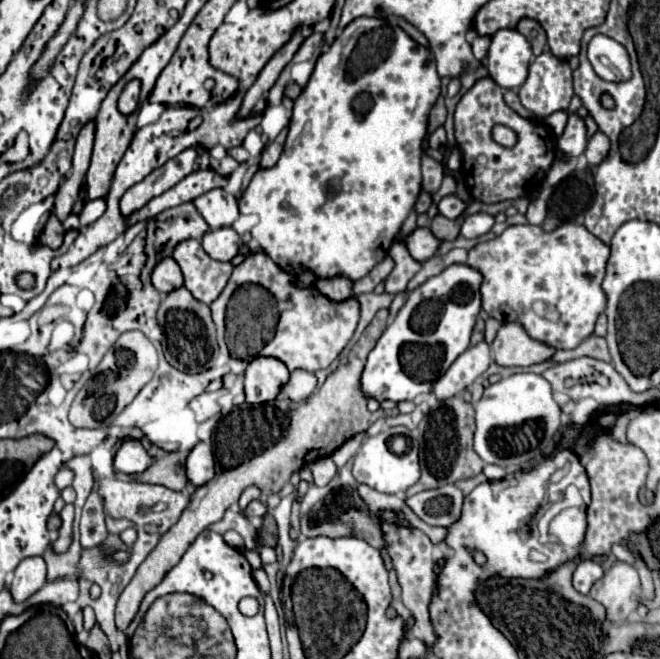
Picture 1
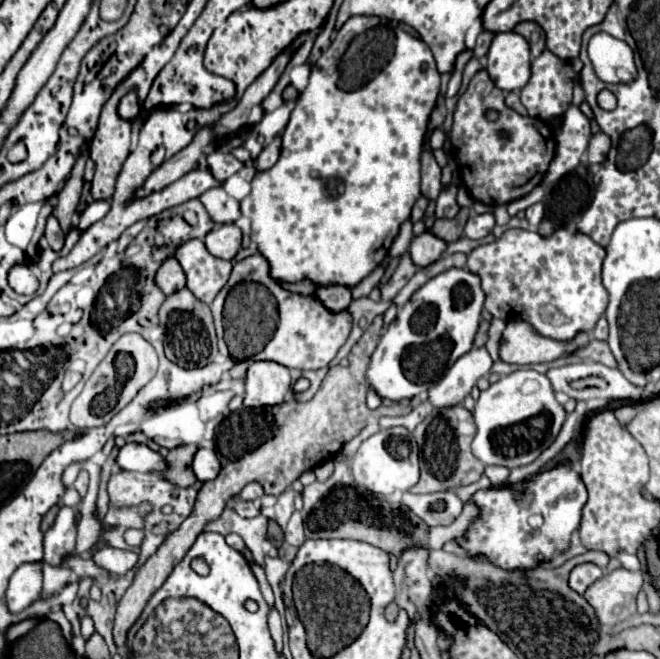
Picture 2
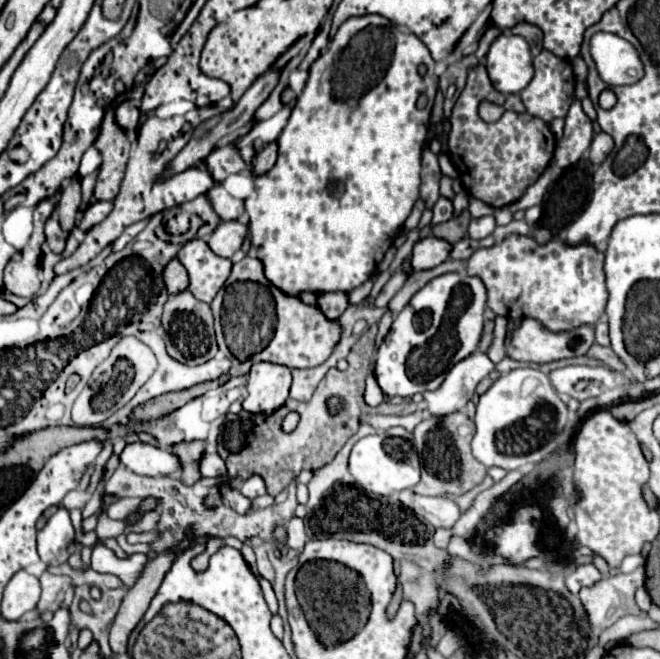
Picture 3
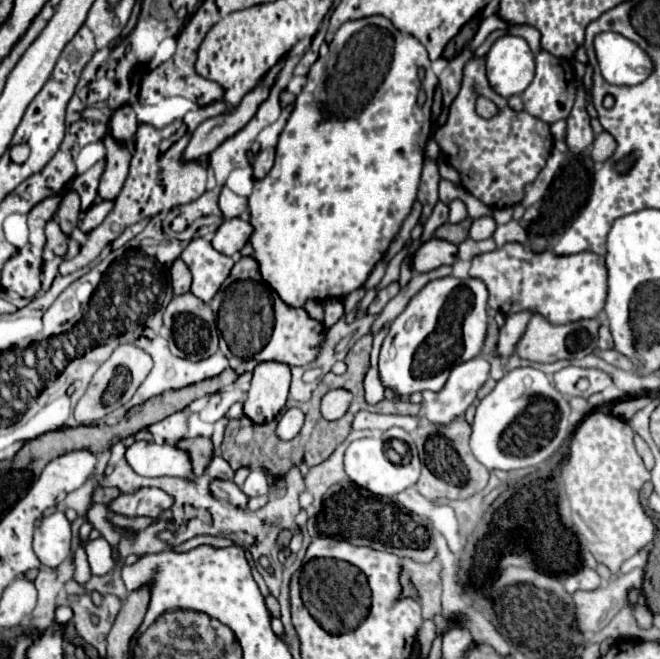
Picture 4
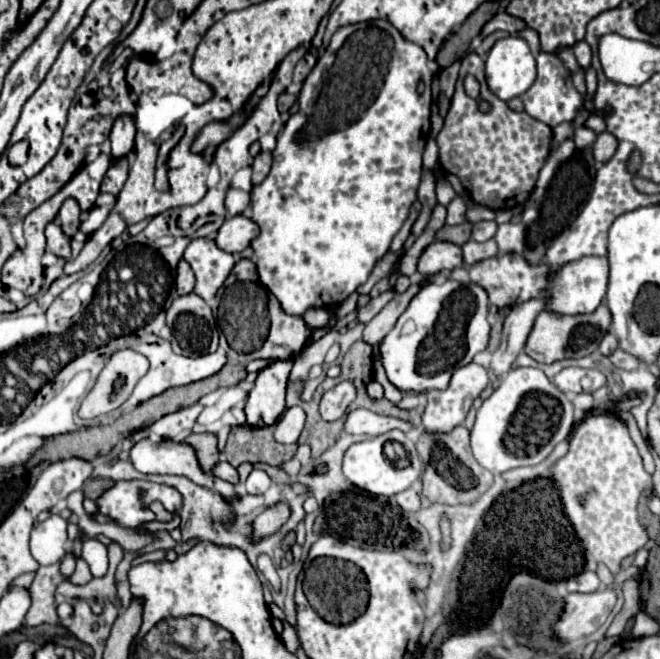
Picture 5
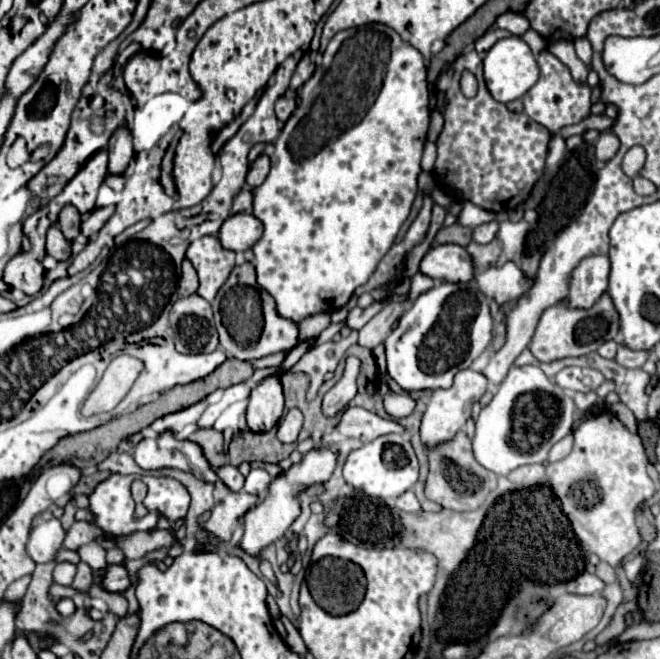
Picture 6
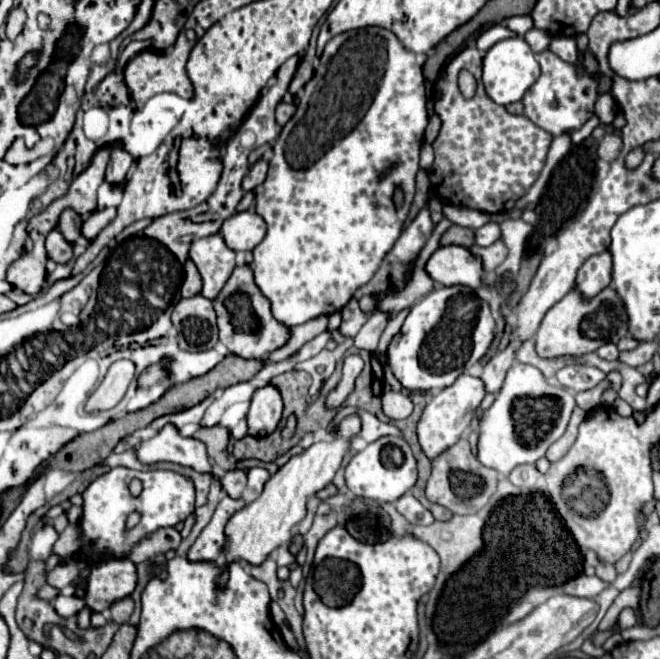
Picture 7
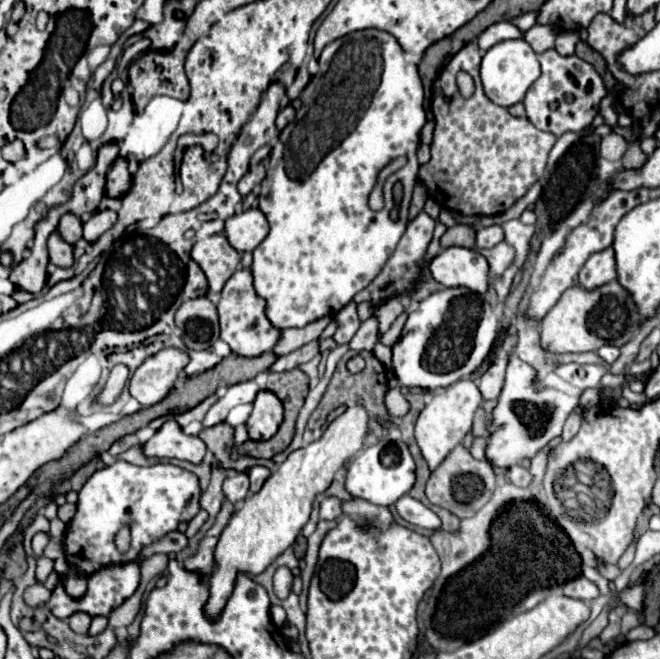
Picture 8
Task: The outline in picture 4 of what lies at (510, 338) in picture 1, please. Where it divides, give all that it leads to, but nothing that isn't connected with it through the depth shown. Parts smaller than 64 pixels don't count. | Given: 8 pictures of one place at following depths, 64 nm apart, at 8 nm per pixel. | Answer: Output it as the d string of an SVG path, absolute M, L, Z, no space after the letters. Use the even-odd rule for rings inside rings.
M534 314L526 328L526 334L516 346L516 354L530 362L556 362L562 358L584 358L596 350L600 324L602 324L600 318L576 320L570 324L550 324L542 314Z

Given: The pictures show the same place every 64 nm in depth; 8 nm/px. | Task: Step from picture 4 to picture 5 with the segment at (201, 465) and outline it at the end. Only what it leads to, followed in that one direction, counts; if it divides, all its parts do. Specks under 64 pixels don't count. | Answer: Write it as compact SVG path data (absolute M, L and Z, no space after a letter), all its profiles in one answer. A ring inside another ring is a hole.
M190 434L186 438L188 444L196 448L196 456L204 472L210 472L218 462L218 438L216 434Z

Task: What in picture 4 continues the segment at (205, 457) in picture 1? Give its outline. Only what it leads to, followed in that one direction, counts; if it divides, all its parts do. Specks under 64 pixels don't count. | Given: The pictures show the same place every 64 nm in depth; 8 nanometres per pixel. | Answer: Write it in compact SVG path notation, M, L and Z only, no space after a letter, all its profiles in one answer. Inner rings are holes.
M214 456L214 458L212 458L212 462L210 462L208 468L206 468L206 474L208 474L210 478L222 478L222 480L232 480L232 478L234 478L234 470L232 470L230 464L228 464L224 458L220 458L220 456Z

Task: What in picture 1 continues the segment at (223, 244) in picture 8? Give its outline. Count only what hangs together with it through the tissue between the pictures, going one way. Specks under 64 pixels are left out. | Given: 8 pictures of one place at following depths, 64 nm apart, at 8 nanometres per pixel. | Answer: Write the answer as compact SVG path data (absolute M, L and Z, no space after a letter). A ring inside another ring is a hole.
M184 240L174 248L172 258L178 262L184 274L184 286L192 292L192 296L204 304L212 304L218 294L224 290L230 274L230 262L212 260L200 240Z

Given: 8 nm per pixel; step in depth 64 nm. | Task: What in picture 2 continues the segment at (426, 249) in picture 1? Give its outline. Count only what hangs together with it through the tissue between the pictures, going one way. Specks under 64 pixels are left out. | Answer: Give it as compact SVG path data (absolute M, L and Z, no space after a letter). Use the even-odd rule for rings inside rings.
M424 232L420 236L416 236L410 244L410 256L412 256L412 262L418 266L418 268L424 268L424 266L430 266L434 264L442 252L446 250L446 242L436 238L432 232Z

